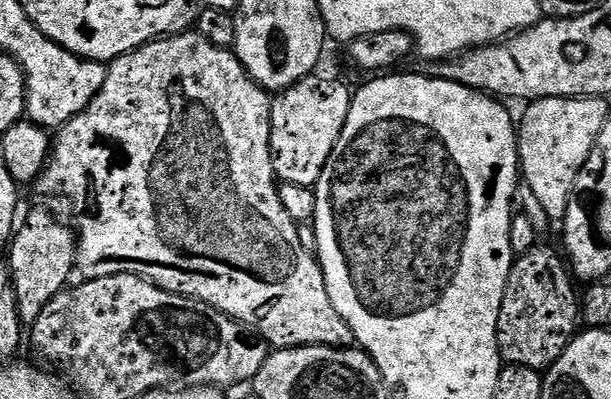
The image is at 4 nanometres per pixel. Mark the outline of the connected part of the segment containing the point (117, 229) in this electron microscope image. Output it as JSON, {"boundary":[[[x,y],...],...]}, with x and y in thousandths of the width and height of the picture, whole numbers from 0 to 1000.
{"boundary":[[[319,75],[293,83],[291,90],[270,90],[259,100],[247,100],[234,110],[221,130],[193,140],[190,150],[175,160],[172,216],[152,246],[152,256],[133,286],[119,293],[111,311],[95,323],[87,368],[75,401],[75,419],[61,449],[61,469],[70,491],[111,491],[123,501],[136,534],[129,541],[126,569],[128,654],[126,682],[131,694],[157,702],[185,687],[218,687],[237,692],[249,702],[260,722],[283,737],[308,742],[318,752],[336,757],[355,777],[362,777],[380,802],[390,802],[416,827],[429,850],[435,852],[445,875],[460,872],[507,872],[527,867],[530,872],[566,872],[576,860],[574,822],[552,787],[545,757],[538,747],[535,709],[529,694],[529,677],[522,669],[520,649],[511,624],[496,614],[489,594],[491,564],[483,559],[460,496],[457,461],[444,404],[444,266],[445,243],[435,221],[406,185],[398,158],[376,118],[352,113]]]}

